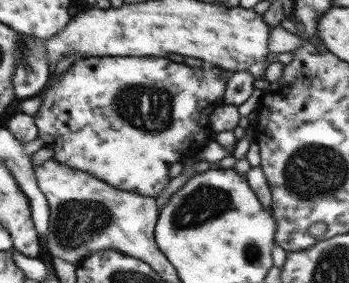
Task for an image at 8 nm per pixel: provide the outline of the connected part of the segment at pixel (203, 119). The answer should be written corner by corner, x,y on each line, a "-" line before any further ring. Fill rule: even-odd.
90,57
74,59
72,65
38,95
41,107
34,115
43,147
53,150
53,160
93,174
97,179
125,191
157,199
169,184
169,168
186,157
197,156
213,133
209,116
223,104
225,69
189,67
165,57

